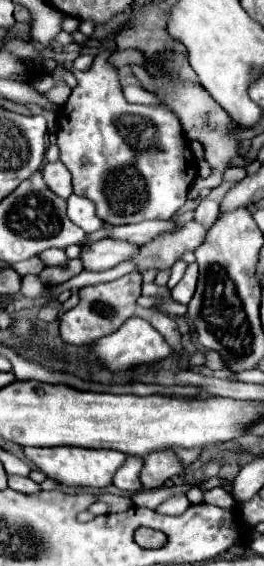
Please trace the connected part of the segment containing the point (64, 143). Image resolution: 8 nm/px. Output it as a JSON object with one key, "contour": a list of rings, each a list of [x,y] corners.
{"contour":[[[111,50],[99,52],[87,72],[73,70],[79,84],[71,92],[65,110],[59,112],[67,118],[67,122],[59,124],[57,132],[57,146],[61,152],[59,160],[73,176],[73,192],[89,198],[95,204],[97,216],[105,224],[119,226],[143,220],[171,220],[185,204],[187,190],[193,178],[197,178],[197,166],[193,162],[193,152],[189,150],[189,140],[183,136],[179,118],[167,106],[129,104],[123,98],[117,71],[109,63],[110,54]]]}

